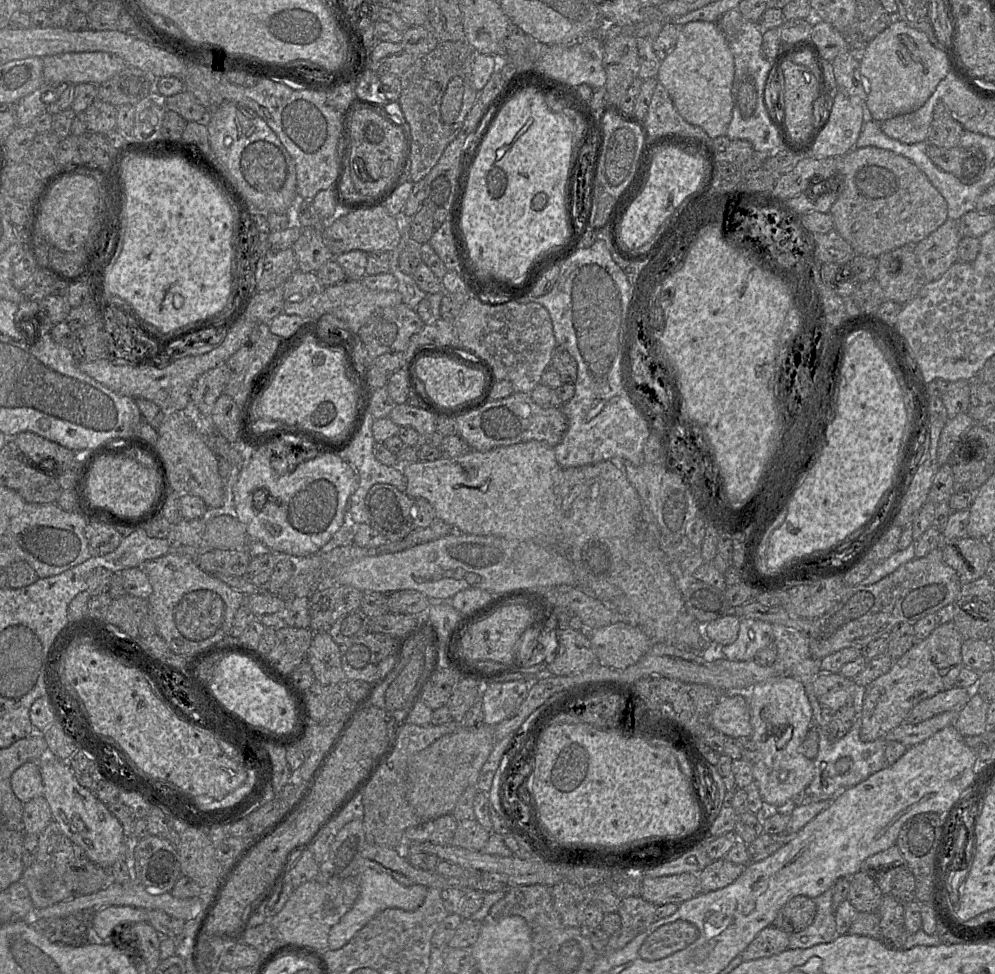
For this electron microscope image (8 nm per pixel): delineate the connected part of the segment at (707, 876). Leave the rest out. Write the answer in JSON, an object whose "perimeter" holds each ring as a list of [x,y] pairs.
{"perimeter":[[[724,858],[712,861],[698,873],[702,892],[715,891],[733,883],[742,874],[745,866]]]}

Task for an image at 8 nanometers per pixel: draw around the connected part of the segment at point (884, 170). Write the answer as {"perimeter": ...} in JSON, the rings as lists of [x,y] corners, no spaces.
{"perimeter":[[[866,146],[862,148],[853,148],[845,156],[840,158],[839,173],[834,176],[833,181],[838,182],[838,198],[830,209],[830,214],[834,222],[834,230],[846,240],[854,249],[856,254],[866,257],[878,258],[881,254],[902,246],[913,246],[925,239],[928,235],[939,228],[948,219],[948,207],[944,197],[932,185],[928,177],[909,159],[892,151],[877,148],[875,146]]]}

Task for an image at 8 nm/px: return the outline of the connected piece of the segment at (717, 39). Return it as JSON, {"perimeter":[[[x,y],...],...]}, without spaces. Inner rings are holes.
{"perimeter":[[[693,21],[679,28],[674,48],[661,61],[656,79],[667,90],[678,113],[702,128],[713,140],[725,136],[732,120],[734,59],[726,38],[715,22]]]}

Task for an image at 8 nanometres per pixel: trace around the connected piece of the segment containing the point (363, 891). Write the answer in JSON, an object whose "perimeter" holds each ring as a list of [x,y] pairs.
{"perimeter":[[[361,868],[357,874],[359,896],[352,908],[335,924],[329,933],[328,948],[337,950],[347,944],[374,916],[387,908],[406,911],[416,910],[425,900],[428,887],[424,885],[403,885],[391,875],[372,868]]]}

